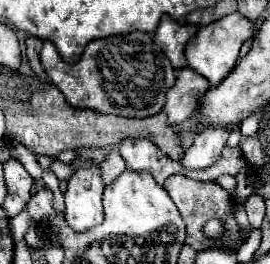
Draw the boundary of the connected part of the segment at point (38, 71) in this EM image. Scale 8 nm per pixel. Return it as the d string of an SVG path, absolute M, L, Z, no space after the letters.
M27 37L27 41L25 41L25 55L27 55L27 61L29 61L31 69L35 71L35 75L37 75L43 83L45 83L45 81L49 83L49 79L47 79L41 63L39 63L39 51L41 51L41 47L43 47L43 41L41 41L41 39Z

